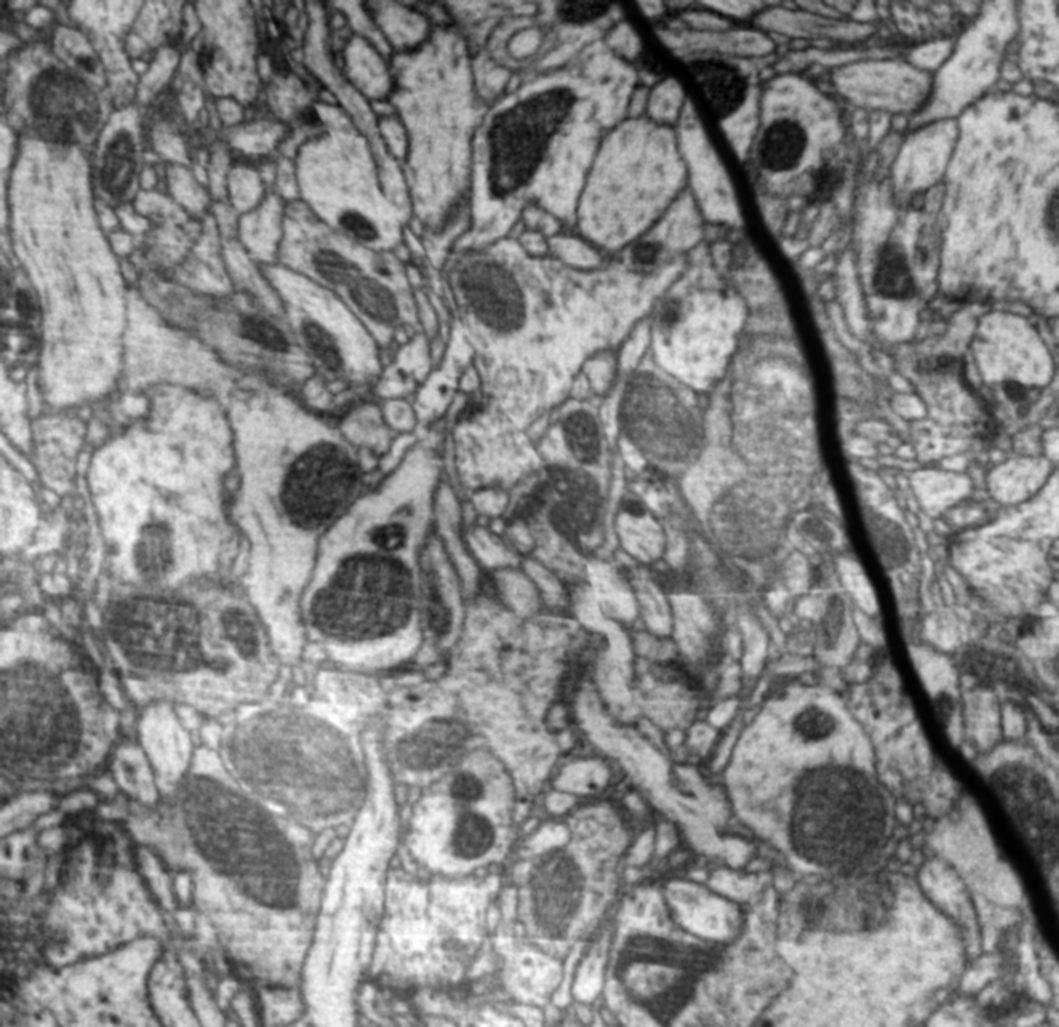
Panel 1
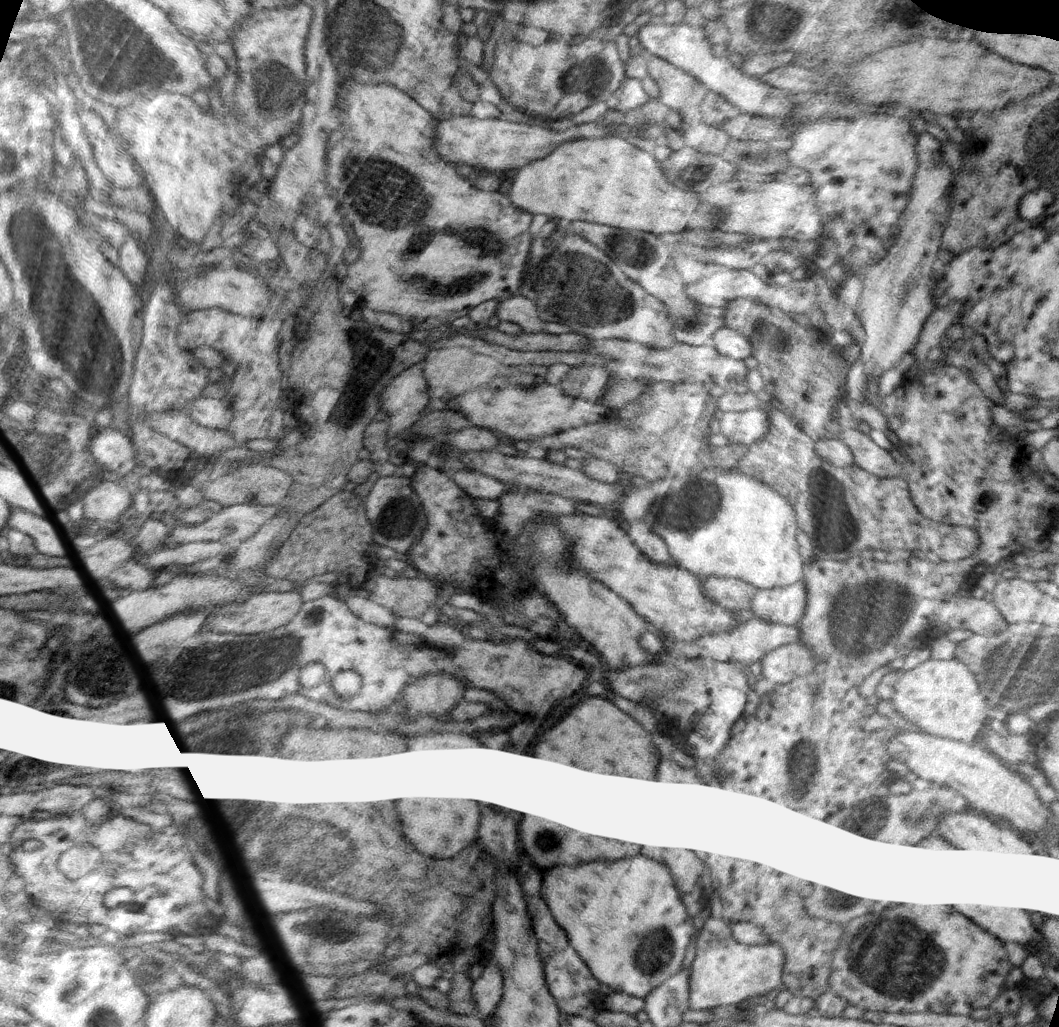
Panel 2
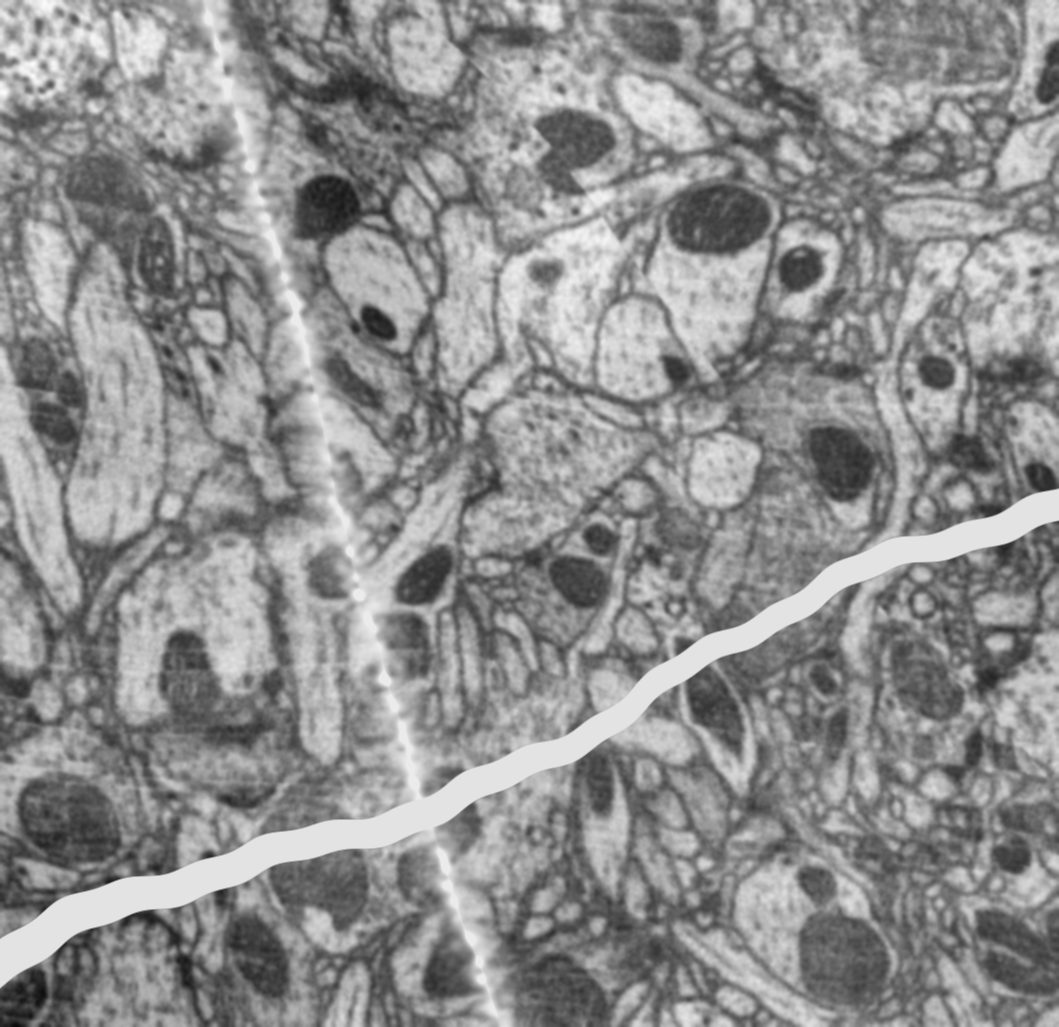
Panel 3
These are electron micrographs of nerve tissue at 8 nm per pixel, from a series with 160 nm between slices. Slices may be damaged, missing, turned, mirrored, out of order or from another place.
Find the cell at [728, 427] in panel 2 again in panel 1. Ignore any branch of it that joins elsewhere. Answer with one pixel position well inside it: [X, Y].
[246, 186]

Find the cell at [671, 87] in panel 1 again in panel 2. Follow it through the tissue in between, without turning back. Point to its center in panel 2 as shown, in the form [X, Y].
[689, 875]

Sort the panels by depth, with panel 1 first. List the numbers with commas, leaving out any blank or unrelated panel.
1, 3, 2

